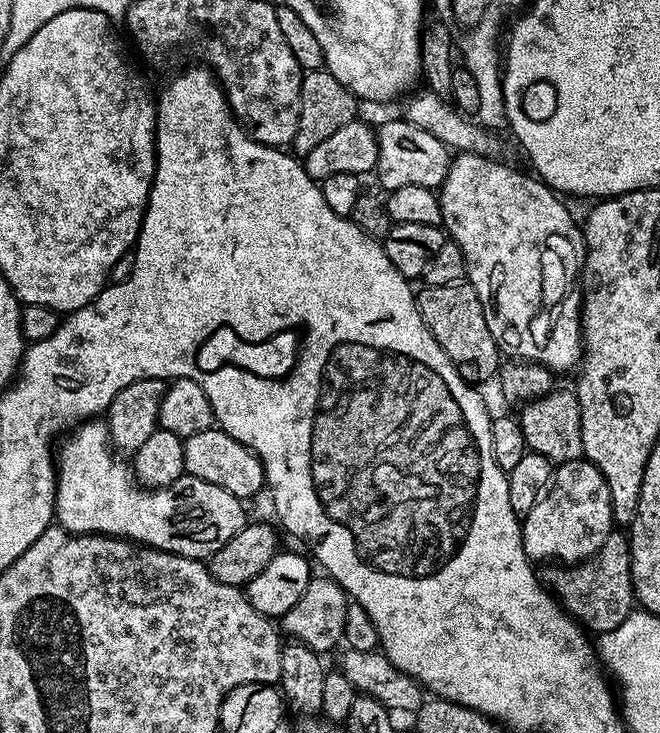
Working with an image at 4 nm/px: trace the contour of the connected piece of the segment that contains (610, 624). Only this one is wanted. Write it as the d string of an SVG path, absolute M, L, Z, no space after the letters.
M613 530L588 560L549 567L552 569L542 576L543 583L555 593L568 615L579 620L592 634L609 632L614 630L614 626L622 626L622 622L634 610L632 546L629 537L620 532L623 531Z

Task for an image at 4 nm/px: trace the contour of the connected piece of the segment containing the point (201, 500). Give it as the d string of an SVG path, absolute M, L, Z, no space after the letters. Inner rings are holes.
M93 418L69 431L63 437L64 445L58 448L58 467L56 470L56 510L55 519L59 527L67 532L90 532L102 536L119 536L163 552L173 552L179 556L207 558L213 556L234 534L243 530L246 517L245 505L230 490L214 486L202 478L187 474L165 488L147 489L136 478L135 472L127 463L119 460L108 434L107 423Z

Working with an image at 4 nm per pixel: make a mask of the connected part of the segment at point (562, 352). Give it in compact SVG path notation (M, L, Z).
M461 152L452 156L452 165L448 167L444 183L438 189L442 227L451 240L460 247L466 258L467 283L472 285L472 289L475 290L482 302L486 314L486 326L490 326L490 334L494 334L501 353L508 358L530 360L533 364L541 364L549 368L554 374L568 372L571 368L573 371L579 365L580 357L584 355L584 338L580 330L582 288L578 283L584 267L584 234L578 220L576 224L575 218L568 213L567 206L560 201L563 199L553 192L543 180L532 174L527 176L526 173L518 172L504 163L500 160L482 158L473 152Z

